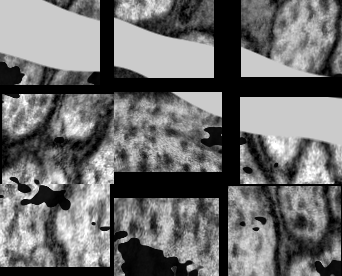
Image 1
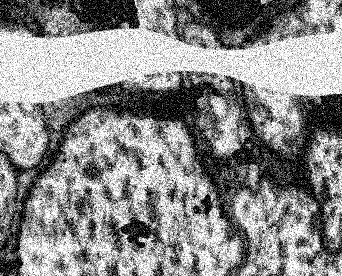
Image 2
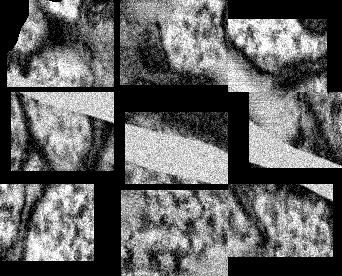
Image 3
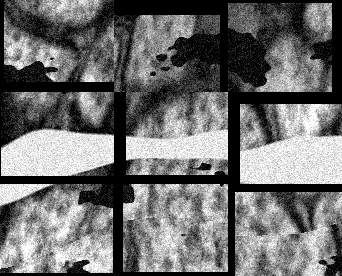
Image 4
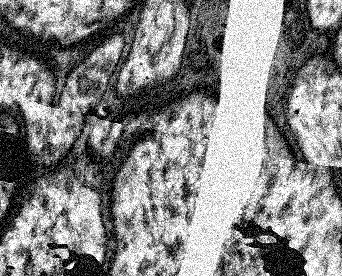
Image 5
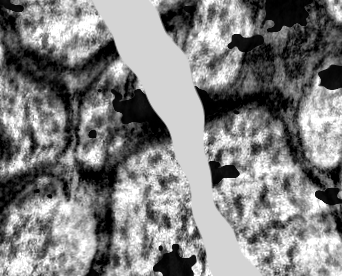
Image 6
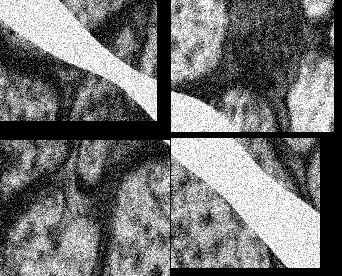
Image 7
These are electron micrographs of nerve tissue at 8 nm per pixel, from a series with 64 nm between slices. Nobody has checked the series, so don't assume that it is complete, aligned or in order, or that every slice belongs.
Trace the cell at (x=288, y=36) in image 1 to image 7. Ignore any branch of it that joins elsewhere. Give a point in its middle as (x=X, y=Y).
(x=318, y=108)

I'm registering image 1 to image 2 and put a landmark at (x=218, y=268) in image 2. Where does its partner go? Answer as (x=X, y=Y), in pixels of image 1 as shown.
(x=73, y=241)

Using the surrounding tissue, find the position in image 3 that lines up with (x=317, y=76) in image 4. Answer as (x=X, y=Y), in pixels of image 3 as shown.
(x=28, y=109)

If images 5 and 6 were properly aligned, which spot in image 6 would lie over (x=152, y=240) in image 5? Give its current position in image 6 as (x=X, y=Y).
(x=146, y=242)

